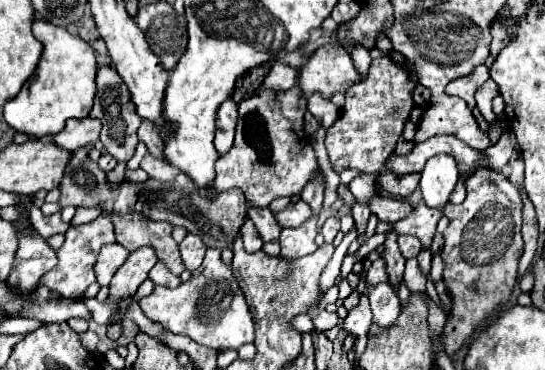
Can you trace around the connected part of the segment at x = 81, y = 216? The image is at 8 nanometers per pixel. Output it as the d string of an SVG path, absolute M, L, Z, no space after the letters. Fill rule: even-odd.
M79 207L76 209L76 213L71 220L72 226L79 226L85 223L89 223L95 218L97 218L102 213L101 208L82 208Z

